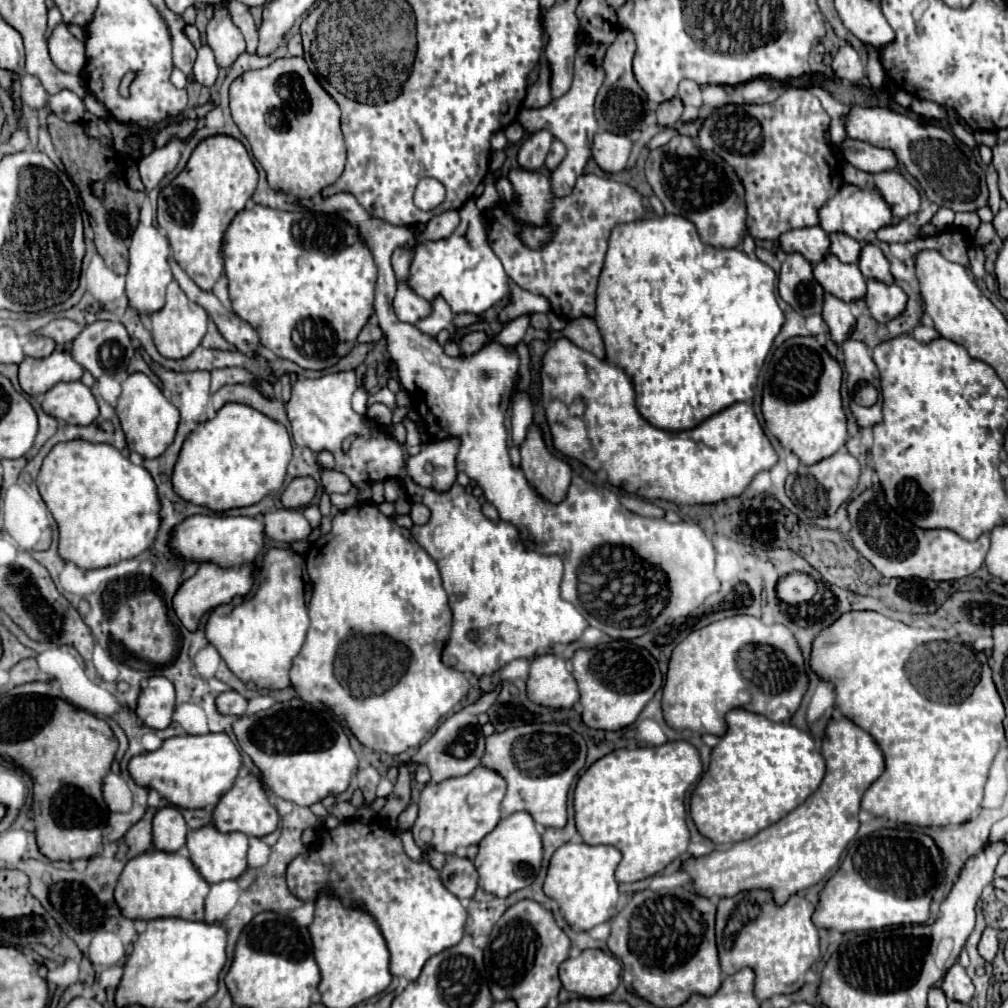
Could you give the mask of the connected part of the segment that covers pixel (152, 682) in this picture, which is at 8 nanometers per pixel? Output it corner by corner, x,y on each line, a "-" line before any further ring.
150,677
148,687
138,697
136,715
144,721
144,725
148,725
152,729
168,729
170,723
172,723
172,717
174,717
174,709
176,709
174,685
166,677

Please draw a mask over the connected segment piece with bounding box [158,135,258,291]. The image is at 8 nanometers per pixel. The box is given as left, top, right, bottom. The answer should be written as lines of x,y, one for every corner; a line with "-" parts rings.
216,135
204,139
192,153
186,169
160,191
158,227
166,233
174,261
204,291
212,291
224,273
222,239
232,219
244,209
258,183
258,171
244,149
232,137

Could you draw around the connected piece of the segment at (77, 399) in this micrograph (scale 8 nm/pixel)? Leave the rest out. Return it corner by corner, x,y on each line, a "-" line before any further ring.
62,381
54,385
46,393
42,409
70,425
90,425
100,415
90,387
86,387
82,381

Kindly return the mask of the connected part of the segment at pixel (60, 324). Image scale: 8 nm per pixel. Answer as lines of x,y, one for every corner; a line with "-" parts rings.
54,319
46,327
36,331
36,335
48,335
58,345
64,345
64,343
74,341
80,335
80,329
84,329
84,327
80,323
76,323
76,321
72,321
72,319

